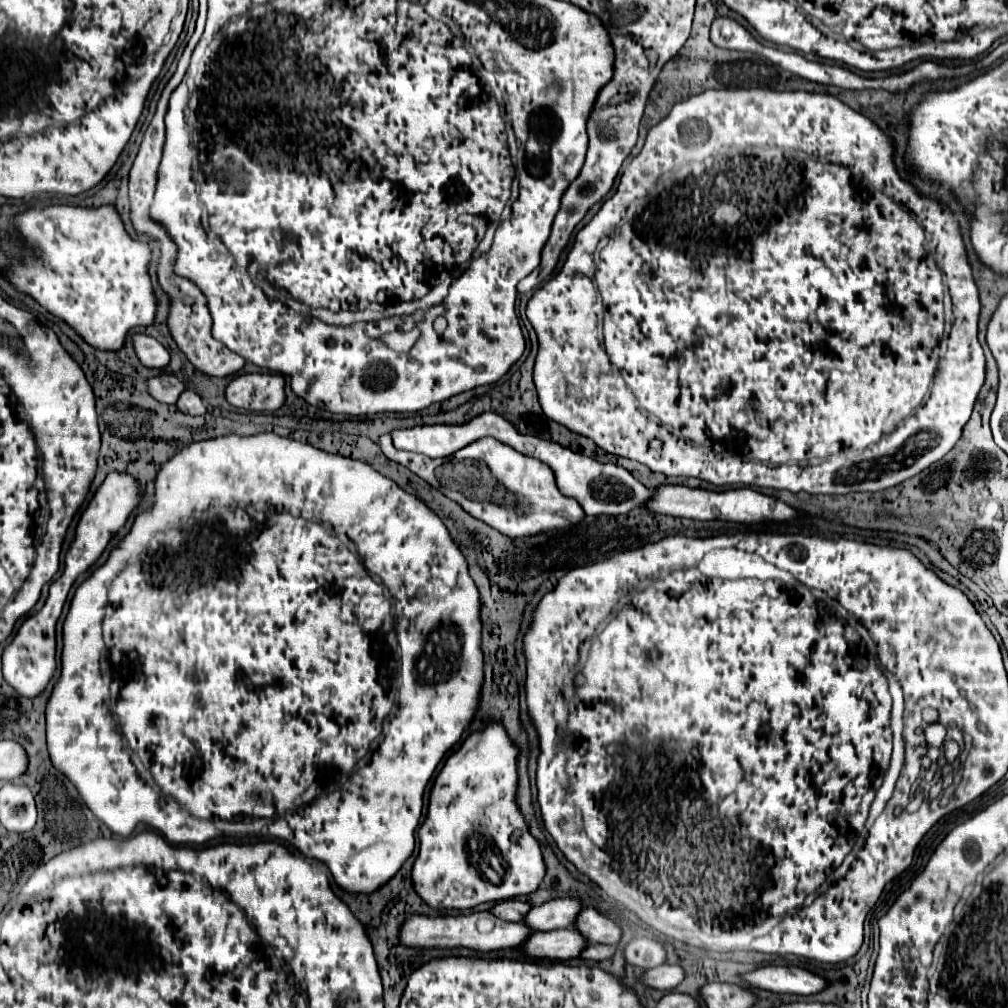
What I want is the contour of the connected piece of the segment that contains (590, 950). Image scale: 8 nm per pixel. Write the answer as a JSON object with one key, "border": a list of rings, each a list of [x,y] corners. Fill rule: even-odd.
{"border":[[[590,944],[588,948],[584,948],[584,950],[582,950],[580,958],[600,962],[600,960],[610,958],[612,954],[614,954],[614,946],[606,946],[606,944]]]}

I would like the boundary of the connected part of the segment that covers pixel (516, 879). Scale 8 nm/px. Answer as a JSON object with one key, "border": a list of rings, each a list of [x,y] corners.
{"border":[[[488,724],[488,728],[484,732],[472,734],[464,740],[462,748],[456,750],[444,764],[444,768],[440,770],[440,774],[434,780],[432,786],[432,796],[430,796],[430,806],[428,806],[428,818],[424,820],[424,824],[418,830],[418,838],[420,838],[420,852],[418,858],[414,862],[412,868],[412,880],[416,886],[418,896],[430,904],[432,908],[456,908],[456,910],[464,910],[464,908],[474,908],[482,902],[498,902],[498,900],[510,900],[512,896],[524,896],[530,894],[538,888],[538,884],[542,882],[542,874],[544,870],[544,860],[542,860],[542,852],[538,842],[530,836],[528,828],[522,822],[522,814],[516,806],[516,784],[518,784],[518,776],[516,776],[516,756],[518,756],[518,748],[508,740],[504,728],[500,724]]]}

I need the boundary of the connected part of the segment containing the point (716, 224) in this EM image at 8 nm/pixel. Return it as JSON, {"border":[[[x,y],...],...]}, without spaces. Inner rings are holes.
{"border":[[[722,88],[706,90],[678,102],[670,114],[648,132],[642,152],[622,174],[616,194],[606,200],[598,214],[576,234],[564,268],[530,298],[526,314],[538,334],[533,381],[540,406],[550,420],[592,438],[610,454],[646,464],[652,468],[652,472],[662,472],[666,476],[694,476],[714,486],[740,484],[790,492],[804,490],[808,494],[878,492],[892,488],[916,476],[952,450],[984,384],[986,362],[978,342],[978,288],[966,260],[958,220],[936,200],[918,196],[918,192],[898,176],[892,162],[892,146],[888,136],[884,136],[884,132],[880,132],[878,126],[866,116],[854,112],[850,106],[842,104],[830,94],[810,94],[802,90],[776,92],[770,88]],[[654,184],[656,188],[650,192],[650,186]],[[874,188],[882,188],[886,196]],[[606,236],[608,242],[604,248],[600,248],[600,240],[606,240]],[[594,248],[598,248],[598,262],[592,278]],[[598,292],[602,294],[606,306],[604,342],[594,312]],[[812,458],[820,460],[820,464],[786,464]]]}

